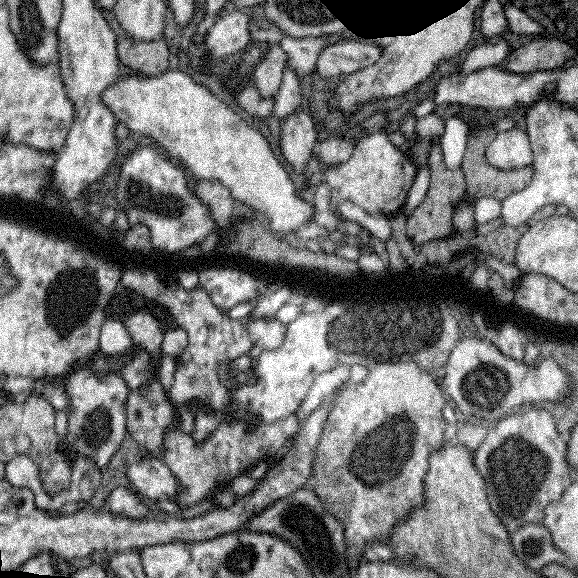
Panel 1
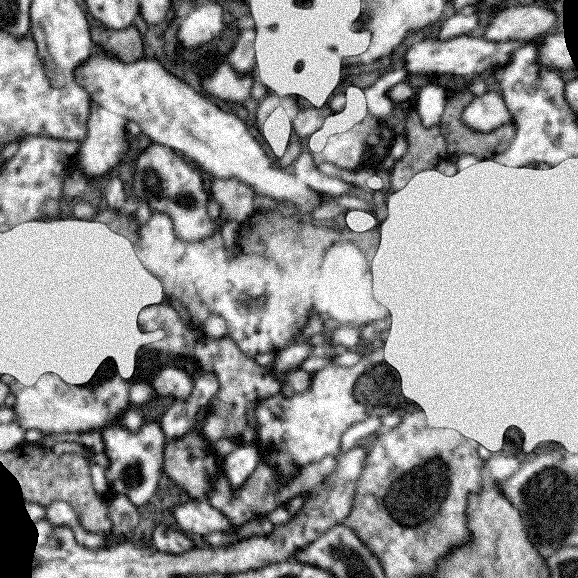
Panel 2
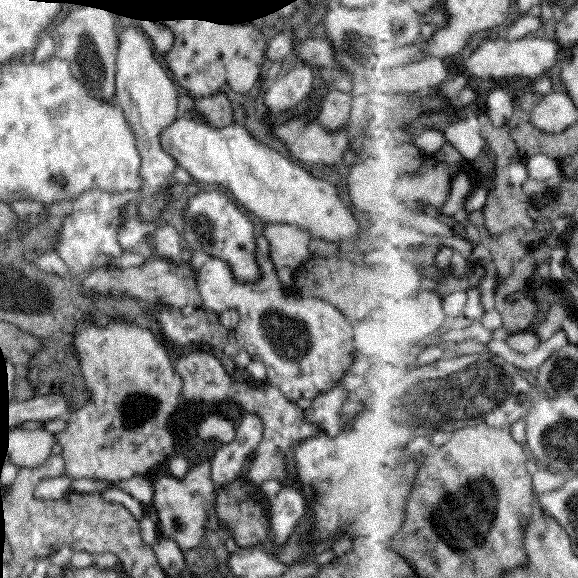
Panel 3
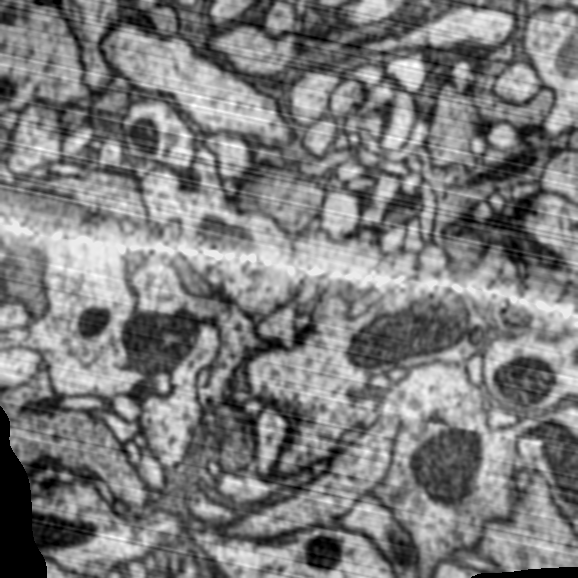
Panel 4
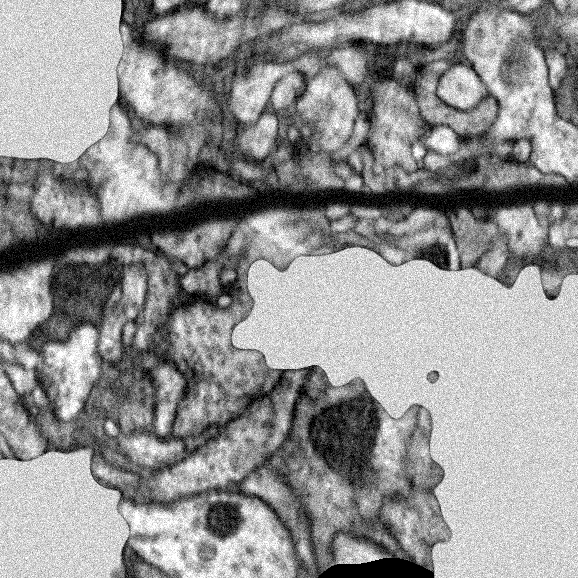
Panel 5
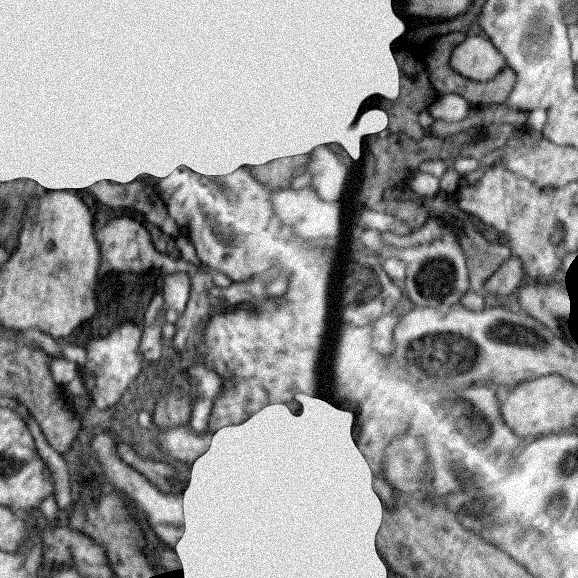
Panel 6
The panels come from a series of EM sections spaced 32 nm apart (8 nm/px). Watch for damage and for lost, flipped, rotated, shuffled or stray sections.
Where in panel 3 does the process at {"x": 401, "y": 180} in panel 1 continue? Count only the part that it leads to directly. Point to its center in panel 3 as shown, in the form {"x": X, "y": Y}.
{"x": 431, "y": 185}

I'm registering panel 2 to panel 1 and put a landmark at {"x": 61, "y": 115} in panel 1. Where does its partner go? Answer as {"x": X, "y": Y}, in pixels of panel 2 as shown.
{"x": 78, "y": 108}

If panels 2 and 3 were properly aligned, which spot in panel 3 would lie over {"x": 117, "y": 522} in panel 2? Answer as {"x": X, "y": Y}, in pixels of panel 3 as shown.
{"x": 165, "y": 570}

